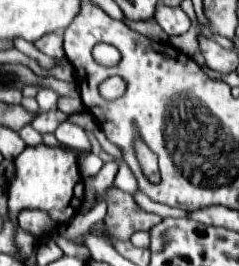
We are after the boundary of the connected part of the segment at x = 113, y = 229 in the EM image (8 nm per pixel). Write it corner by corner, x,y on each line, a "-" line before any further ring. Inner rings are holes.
108,188
104,200
108,206
108,212
104,216
104,228
114,240
128,240
134,232
150,230
162,220
158,214
144,212
134,202
132,194
126,194
118,188

